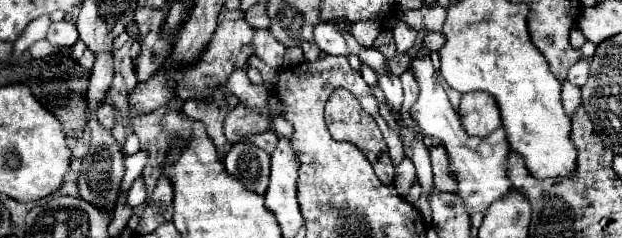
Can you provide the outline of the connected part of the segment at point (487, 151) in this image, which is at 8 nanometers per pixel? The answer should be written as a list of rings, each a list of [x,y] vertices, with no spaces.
[[[417,54],[413,58],[411,68],[413,68],[413,74],[419,82],[419,98],[411,106],[413,120],[421,126],[423,134],[441,140],[441,144],[447,148],[447,154],[449,154],[449,160],[451,160],[449,170],[453,172],[453,176],[459,182],[457,194],[463,198],[467,212],[469,214],[485,212],[489,208],[489,204],[493,204],[493,200],[505,196],[511,190],[511,180],[507,178],[507,172],[505,172],[505,156],[507,156],[507,150],[509,150],[509,140],[507,140],[505,128],[503,126],[497,128],[487,138],[469,136],[463,130],[459,114],[453,110],[439,78],[437,78],[437,72],[431,64],[431,58],[427,54],[425,56]]]

